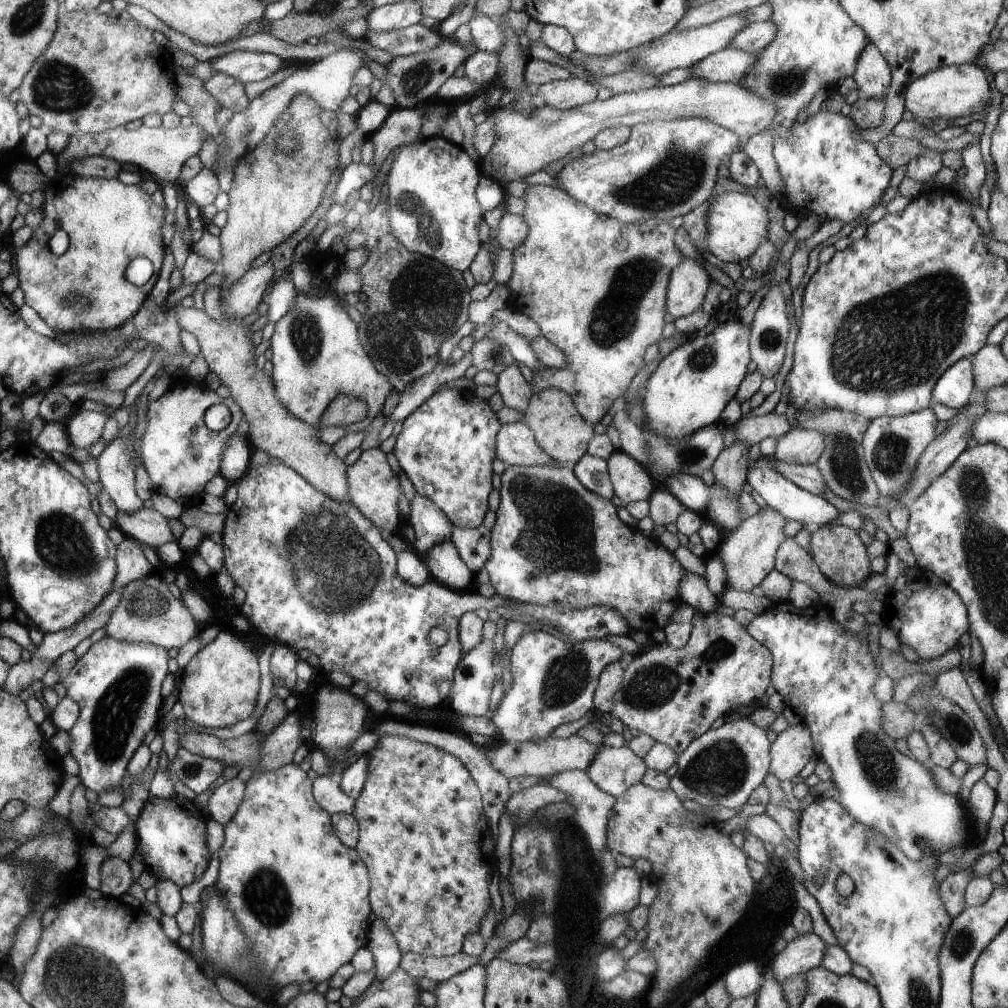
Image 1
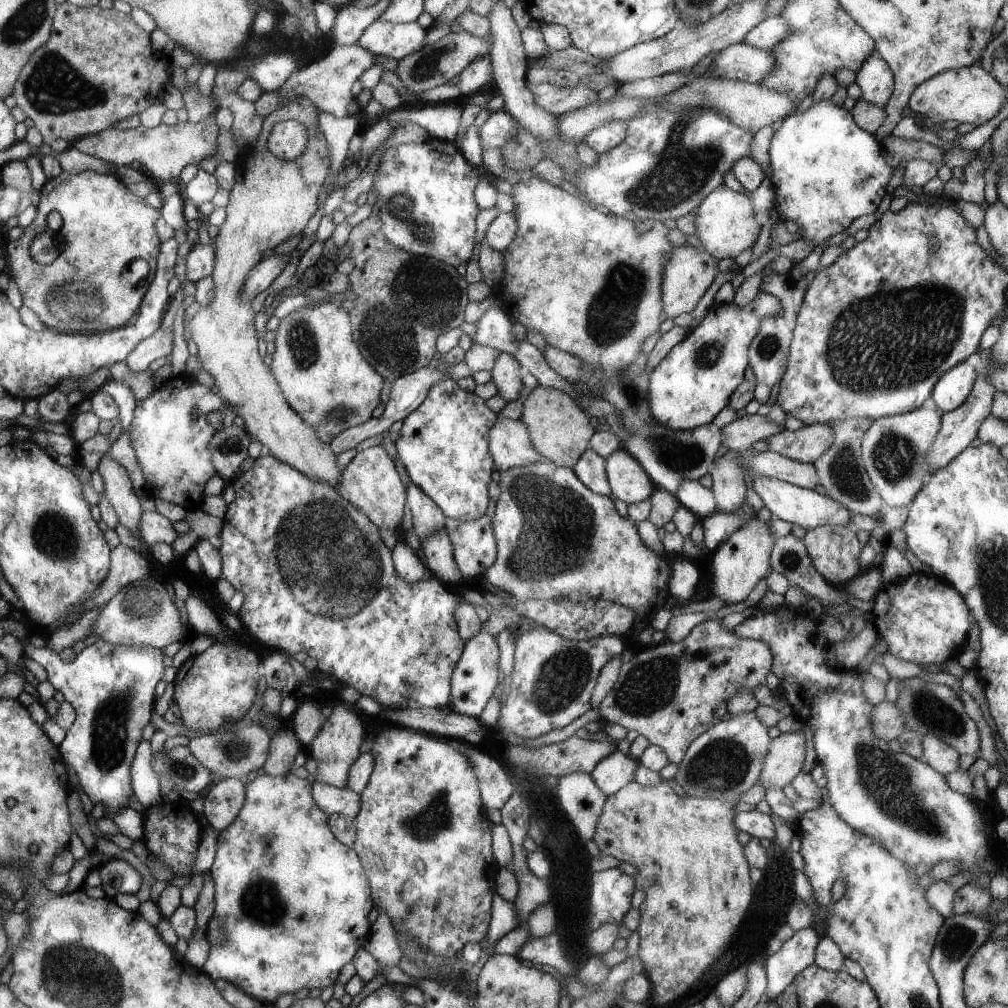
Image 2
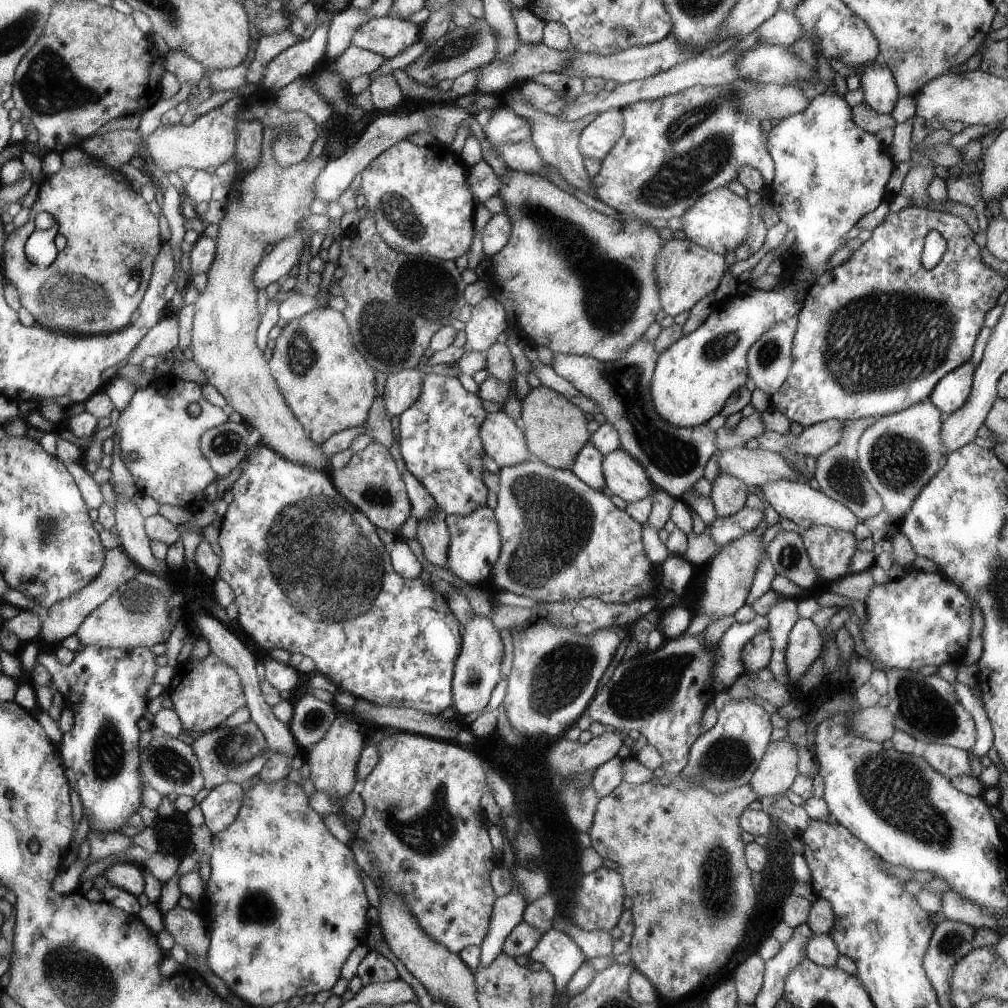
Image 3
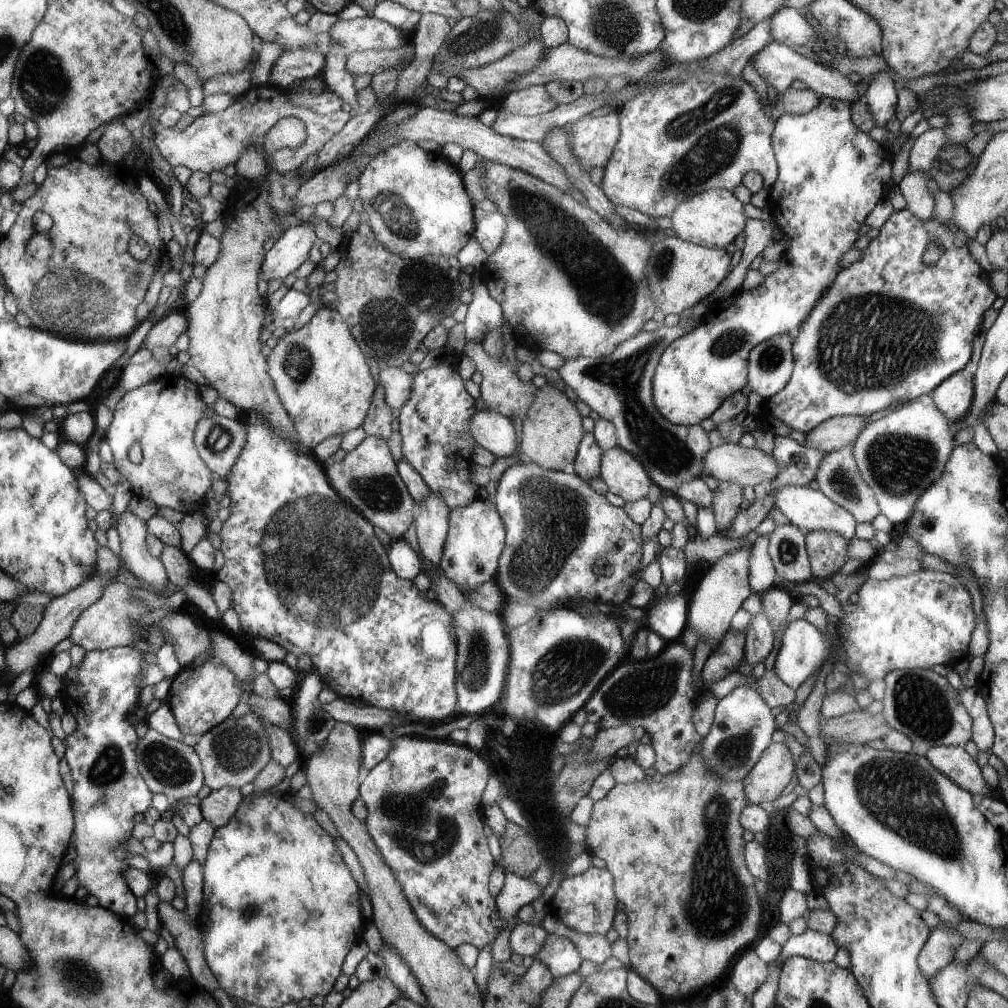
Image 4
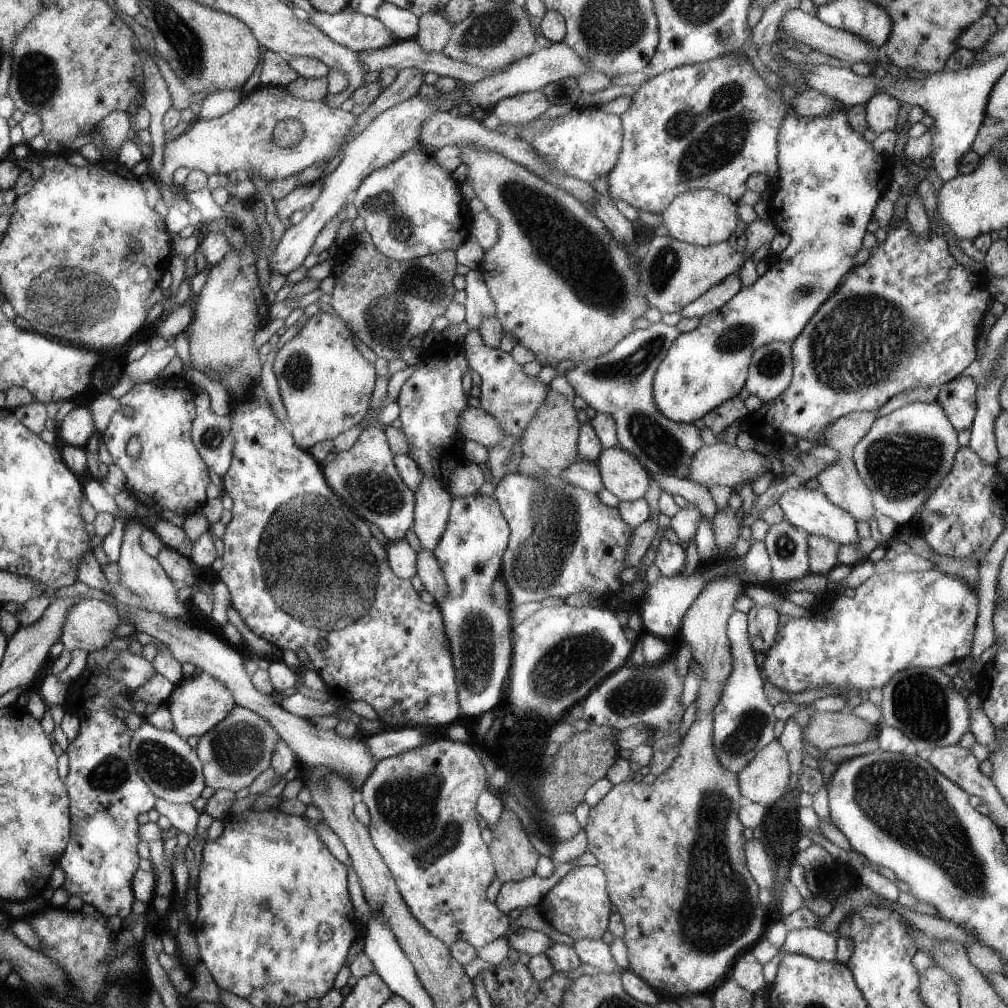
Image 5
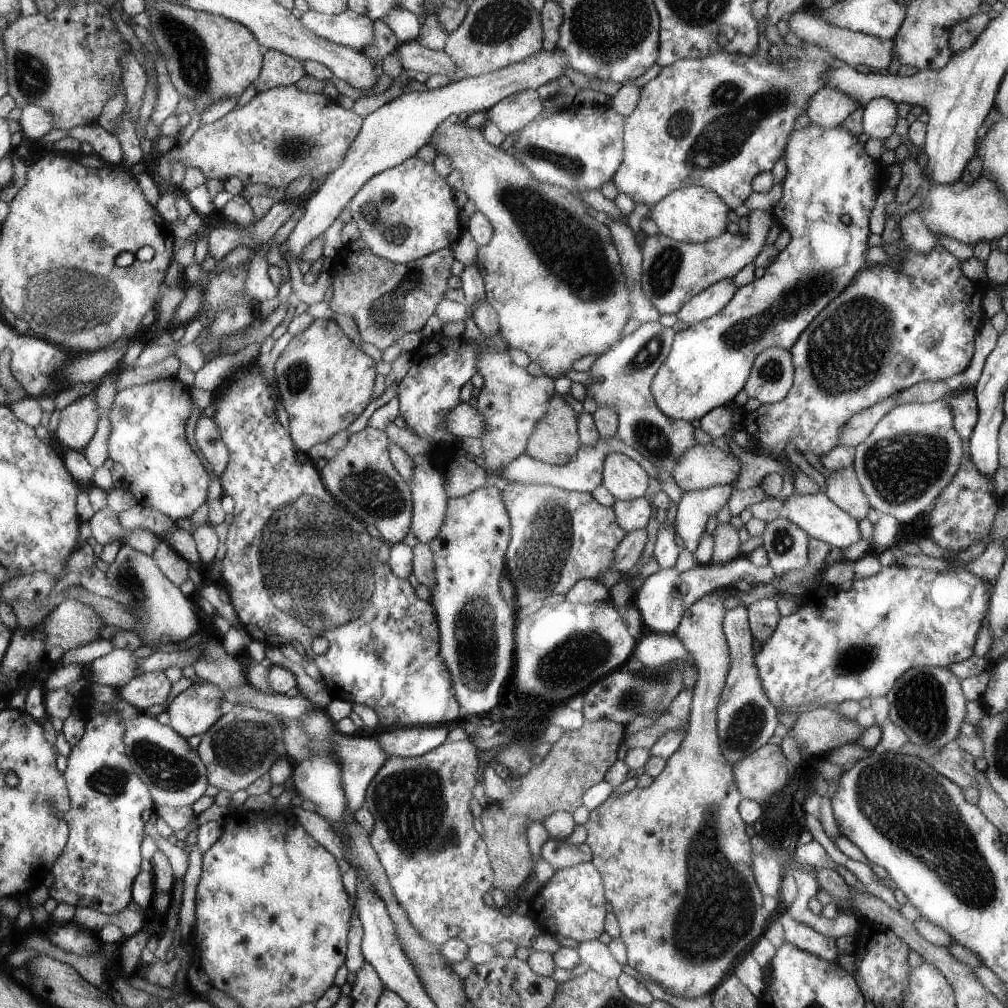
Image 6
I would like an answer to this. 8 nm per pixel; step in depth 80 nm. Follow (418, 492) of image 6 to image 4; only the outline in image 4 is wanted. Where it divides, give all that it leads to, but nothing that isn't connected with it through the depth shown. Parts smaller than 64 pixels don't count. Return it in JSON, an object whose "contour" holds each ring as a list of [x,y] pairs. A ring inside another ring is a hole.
{"contour":[[[430,493],[418,503],[418,513],[414,526],[419,544],[419,554],[432,565],[438,566],[443,558],[443,550],[450,530],[451,508],[434,493]]]}

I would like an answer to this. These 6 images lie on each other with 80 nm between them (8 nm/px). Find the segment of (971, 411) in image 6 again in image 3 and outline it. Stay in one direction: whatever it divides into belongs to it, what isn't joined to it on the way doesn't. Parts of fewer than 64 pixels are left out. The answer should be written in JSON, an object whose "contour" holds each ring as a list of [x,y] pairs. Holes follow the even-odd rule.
{"contour":[[[970,360],[945,374],[935,384],[929,401],[946,416],[959,409],[971,393],[975,367]]]}

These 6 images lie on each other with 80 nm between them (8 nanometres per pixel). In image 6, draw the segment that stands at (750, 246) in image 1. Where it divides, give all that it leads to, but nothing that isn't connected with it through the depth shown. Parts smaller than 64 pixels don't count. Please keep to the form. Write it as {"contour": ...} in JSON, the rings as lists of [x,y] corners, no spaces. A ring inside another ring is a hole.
{"contour":[[[691,185],[666,194],[658,204],[650,206],[648,214],[658,226],[660,233],[667,238],[677,242],[700,243],[714,240],[729,229],[734,229],[728,219],[728,212],[730,209],[720,200],[718,194],[704,187]]]}

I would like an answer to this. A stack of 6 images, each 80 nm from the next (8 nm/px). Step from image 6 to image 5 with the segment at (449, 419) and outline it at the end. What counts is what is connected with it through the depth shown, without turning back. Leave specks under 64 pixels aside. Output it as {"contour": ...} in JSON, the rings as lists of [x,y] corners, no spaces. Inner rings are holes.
{"contour":[[[474,407],[463,412],[463,417],[459,418],[459,429],[466,440],[474,440],[488,449],[498,446],[507,433],[495,415]]]}

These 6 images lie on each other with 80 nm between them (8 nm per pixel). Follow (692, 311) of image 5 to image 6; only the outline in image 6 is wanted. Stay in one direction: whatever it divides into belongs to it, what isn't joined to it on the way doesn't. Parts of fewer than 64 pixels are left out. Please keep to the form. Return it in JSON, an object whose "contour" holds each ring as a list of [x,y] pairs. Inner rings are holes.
{"contour":[[[732,278],[716,282],[703,292],[697,293],[694,298],[690,298],[678,310],[676,316],[678,320],[690,325],[702,322],[723,310],[736,294],[736,290],[738,286]]]}

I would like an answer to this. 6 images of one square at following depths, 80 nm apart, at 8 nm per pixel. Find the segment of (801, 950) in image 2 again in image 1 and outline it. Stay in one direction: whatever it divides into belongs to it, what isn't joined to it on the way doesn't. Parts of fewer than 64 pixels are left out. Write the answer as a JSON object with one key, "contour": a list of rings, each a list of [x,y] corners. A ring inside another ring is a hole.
{"contour":[[[813,932],[799,935],[787,944],[784,952],[778,952],[768,969],[782,983],[789,976],[820,967],[827,946],[822,938]]]}

